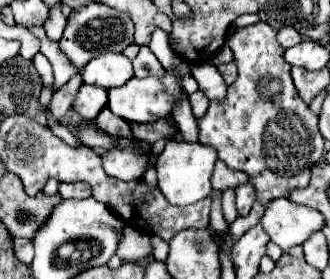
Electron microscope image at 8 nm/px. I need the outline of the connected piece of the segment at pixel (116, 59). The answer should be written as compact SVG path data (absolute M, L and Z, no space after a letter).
M106 52L100 58L94 58L84 68L84 84L94 84L102 88L116 88L126 84L134 72L132 62L118 52Z

